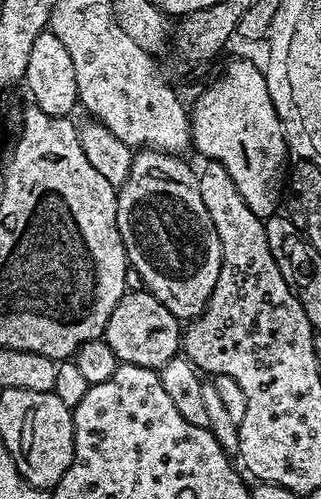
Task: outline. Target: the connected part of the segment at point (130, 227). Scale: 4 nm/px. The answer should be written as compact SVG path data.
M137 150L133 154L128 176L125 177L123 183L119 184L116 192L116 224L122 239L122 245L126 251L129 268L134 272L135 278L137 275L144 282L141 283L143 290L149 291L154 298L162 301L162 305L166 305L166 309L170 309L170 313L176 319L191 321L204 312L204 306L208 304L214 293L214 285L218 281L218 273L222 265L222 249L220 248L220 235L210 221L210 213L206 213L206 205L202 205L202 193L198 189L197 172L195 170L191 171L182 160L183 158L180 155L169 155L167 151Z

